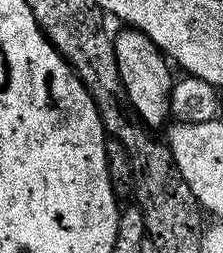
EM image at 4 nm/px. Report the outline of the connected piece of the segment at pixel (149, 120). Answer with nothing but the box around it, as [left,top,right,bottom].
[113,27,174,128]

